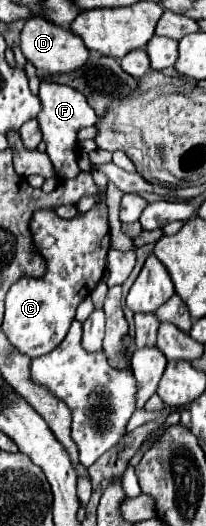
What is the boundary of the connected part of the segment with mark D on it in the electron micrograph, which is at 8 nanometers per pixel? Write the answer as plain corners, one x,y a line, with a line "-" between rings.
31,17
27,19
23,31
21,31
21,51
27,57
27,61
31,61
37,69
45,69
51,75
57,73
71,73
79,67
83,67
87,63
89,51
83,45
83,41
73,35
69,29
61,29
55,23
49,23
43,17

